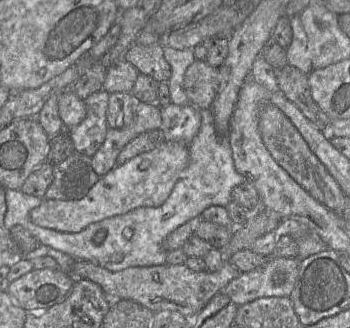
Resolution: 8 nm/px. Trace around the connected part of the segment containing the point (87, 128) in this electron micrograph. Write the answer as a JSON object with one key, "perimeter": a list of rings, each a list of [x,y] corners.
{"perimeter":[[[104,89],[89,95],[84,100],[87,110],[85,119],[67,129],[78,153],[92,157],[104,142],[108,129],[106,113],[109,95]]]}

